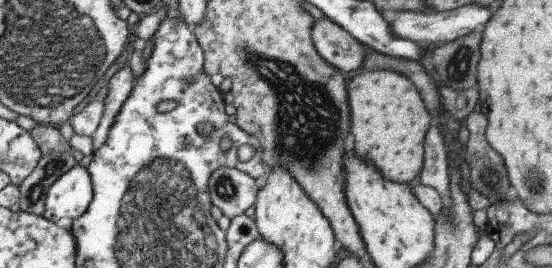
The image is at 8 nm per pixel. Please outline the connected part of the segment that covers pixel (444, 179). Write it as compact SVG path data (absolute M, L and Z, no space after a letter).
M434 120L425 133L423 149L421 173L416 177L415 182L433 187L441 197L441 213L451 215L451 197L449 197L449 189L447 189L449 187L449 174L446 146Z

